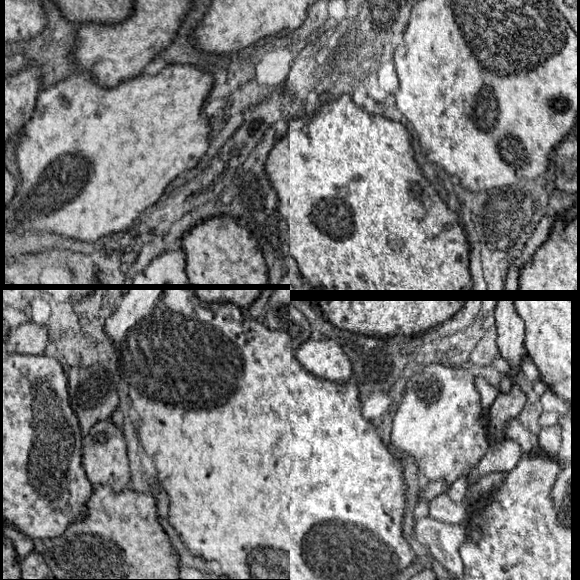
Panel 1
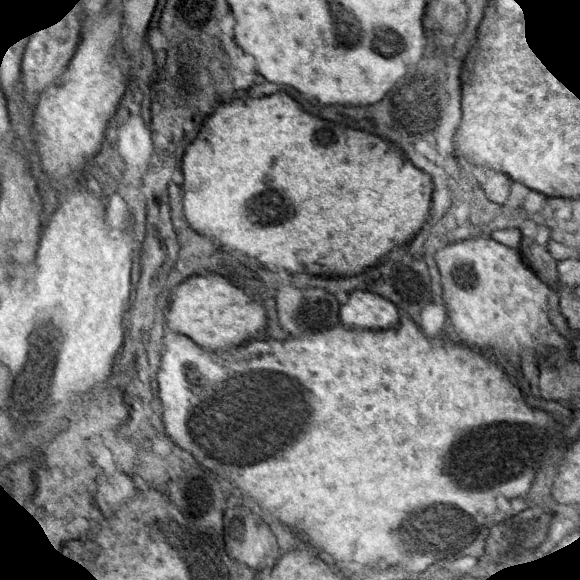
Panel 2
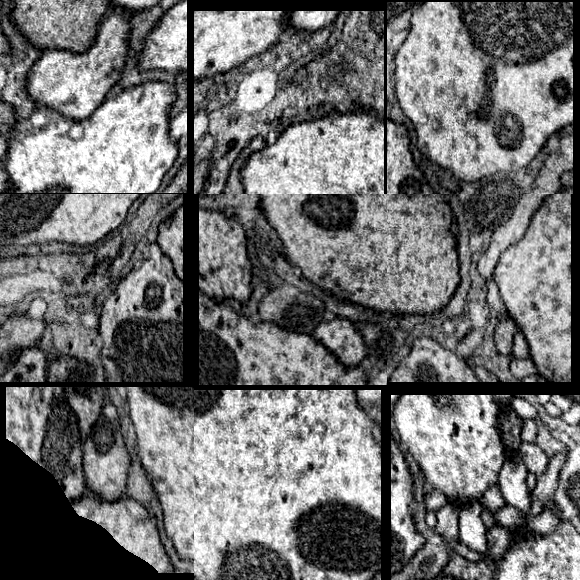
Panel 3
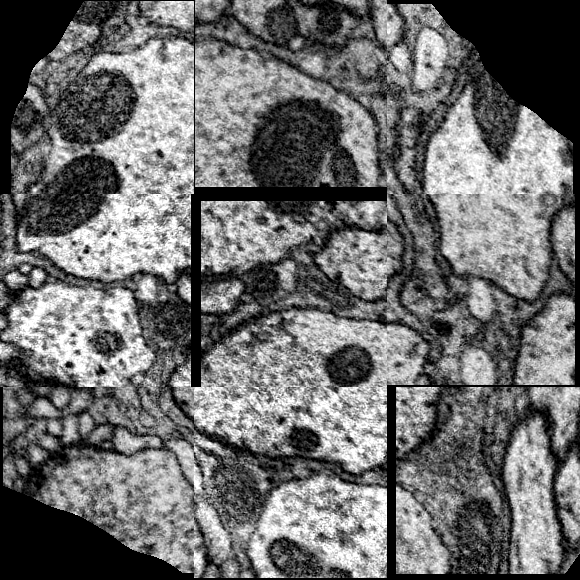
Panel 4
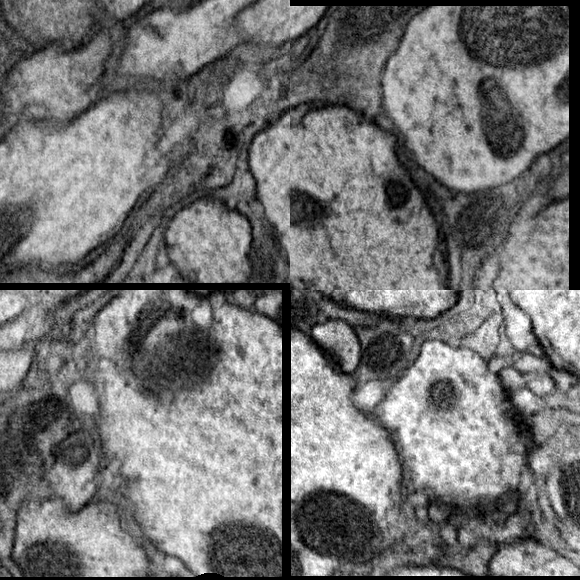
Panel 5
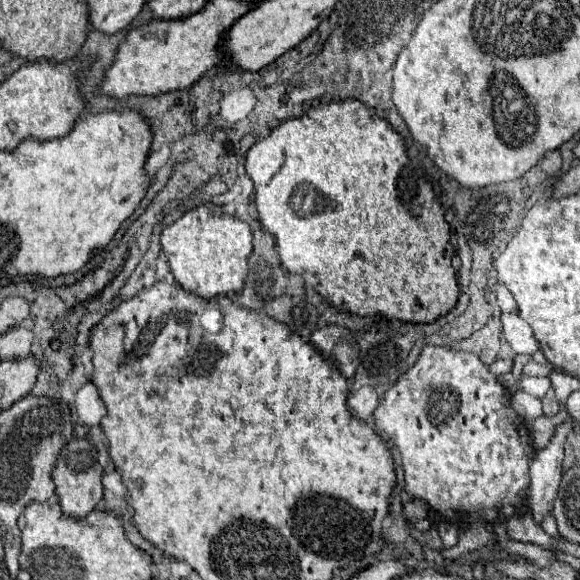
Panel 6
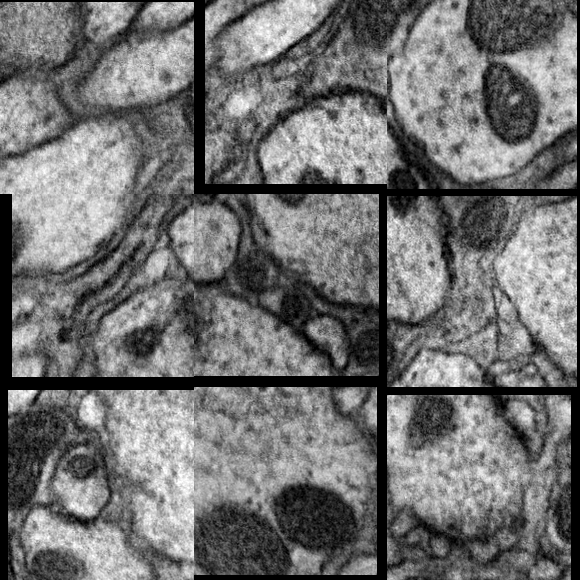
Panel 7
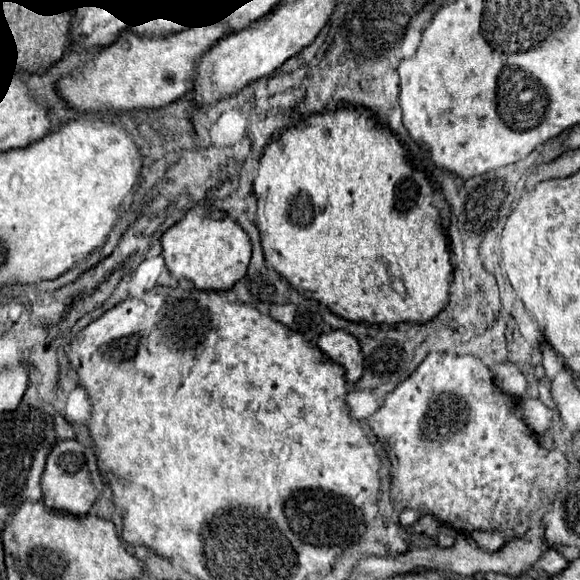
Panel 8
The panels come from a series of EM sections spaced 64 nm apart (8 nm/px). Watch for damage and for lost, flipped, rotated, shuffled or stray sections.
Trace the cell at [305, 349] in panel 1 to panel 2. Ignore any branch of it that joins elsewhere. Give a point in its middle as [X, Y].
[363, 310]

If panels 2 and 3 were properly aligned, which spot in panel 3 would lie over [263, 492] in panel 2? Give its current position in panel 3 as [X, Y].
[149, 430]

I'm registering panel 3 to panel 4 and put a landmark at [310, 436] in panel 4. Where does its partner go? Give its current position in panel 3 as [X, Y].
[402, 187]

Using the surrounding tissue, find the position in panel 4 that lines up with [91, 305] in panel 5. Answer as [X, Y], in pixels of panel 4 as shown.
[385, 119]

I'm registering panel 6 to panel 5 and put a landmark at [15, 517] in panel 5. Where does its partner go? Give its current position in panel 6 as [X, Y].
[24, 521]

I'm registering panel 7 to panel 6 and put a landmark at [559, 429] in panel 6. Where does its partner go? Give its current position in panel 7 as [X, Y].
[550, 437]

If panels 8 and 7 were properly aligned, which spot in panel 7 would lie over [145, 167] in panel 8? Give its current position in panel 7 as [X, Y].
[140, 167]

